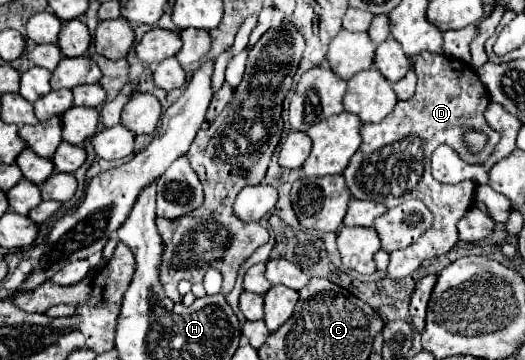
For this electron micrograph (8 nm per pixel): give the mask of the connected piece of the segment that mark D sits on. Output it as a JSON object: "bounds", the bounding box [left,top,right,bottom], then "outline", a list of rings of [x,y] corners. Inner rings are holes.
{"bounds":[343,51,501,279],"outline":[[[423,51],[421,55],[415,57],[413,71],[417,73],[415,95],[407,101],[399,101],[383,121],[361,127],[363,145],[343,171],[347,187],[355,199],[377,201],[385,203],[387,207],[395,207],[405,199],[421,199],[435,217],[429,233],[425,233],[417,243],[391,253],[391,261],[387,267],[387,275],[391,279],[407,277],[425,259],[449,253],[459,241],[457,223],[475,205],[475,187],[477,187],[475,181],[443,185],[433,179],[431,175],[433,151],[439,145],[449,145],[459,153],[459,157],[465,163],[473,165],[477,157],[481,157],[483,159],[481,163],[485,163],[487,157],[493,153],[493,147],[501,139],[501,135],[497,135],[497,131],[493,131],[483,117],[483,111],[489,105],[489,95],[481,85],[481,81],[477,79],[477,73],[473,71],[471,65]],[[469,127],[477,127],[489,137],[489,143],[485,151],[481,151],[481,155],[469,155],[469,151],[465,151],[465,145],[461,143],[461,135]]]}

